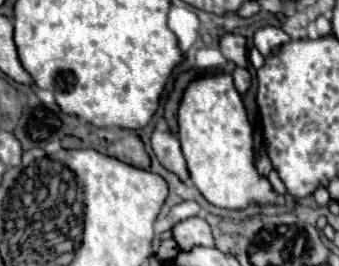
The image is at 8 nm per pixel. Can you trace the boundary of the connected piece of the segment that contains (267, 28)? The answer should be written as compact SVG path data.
M264 25L264 27L258 27L256 33L254 33L254 45L256 49L262 53L262 55L270 55L270 49L274 45L280 45L280 43L286 43L290 37L280 29L280 27L274 27L274 25Z

